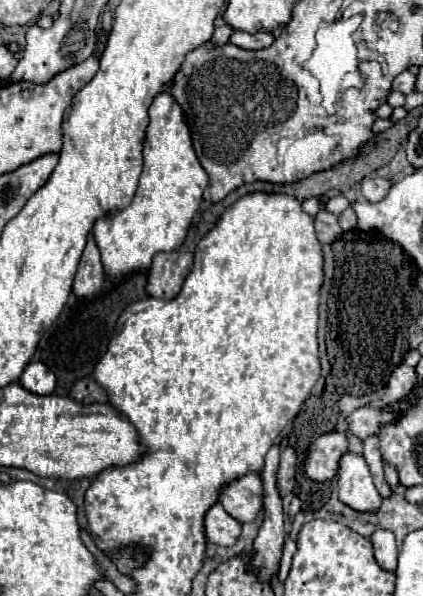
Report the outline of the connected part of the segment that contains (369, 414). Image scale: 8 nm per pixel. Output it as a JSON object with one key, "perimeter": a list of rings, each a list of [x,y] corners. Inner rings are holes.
{"perimeter":[[[358,408],[350,416],[346,416],[346,422],[350,424],[350,434],[358,436],[360,440],[364,440],[370,434],[378,434],[380,424],[390,422],[390,420],[394,420],[394,412],[386,412],[382,408],[378,410]]]}

